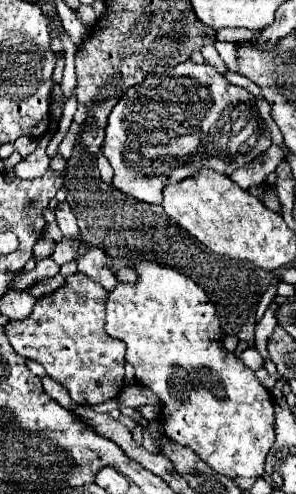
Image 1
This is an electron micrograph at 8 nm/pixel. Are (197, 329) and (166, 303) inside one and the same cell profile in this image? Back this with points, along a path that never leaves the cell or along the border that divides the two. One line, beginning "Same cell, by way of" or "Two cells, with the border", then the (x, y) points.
Same cell, by way of (175, 326)

